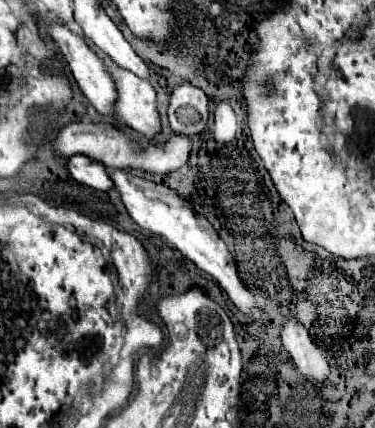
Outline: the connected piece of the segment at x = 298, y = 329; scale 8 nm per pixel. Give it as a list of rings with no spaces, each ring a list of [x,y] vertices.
[[[286,315],[282,317],[280,337],[284,349],[292,355],[298,371],[314,385],[322,385],[330,373],[328,359],[312,339],[310,331],[296,317]]]

